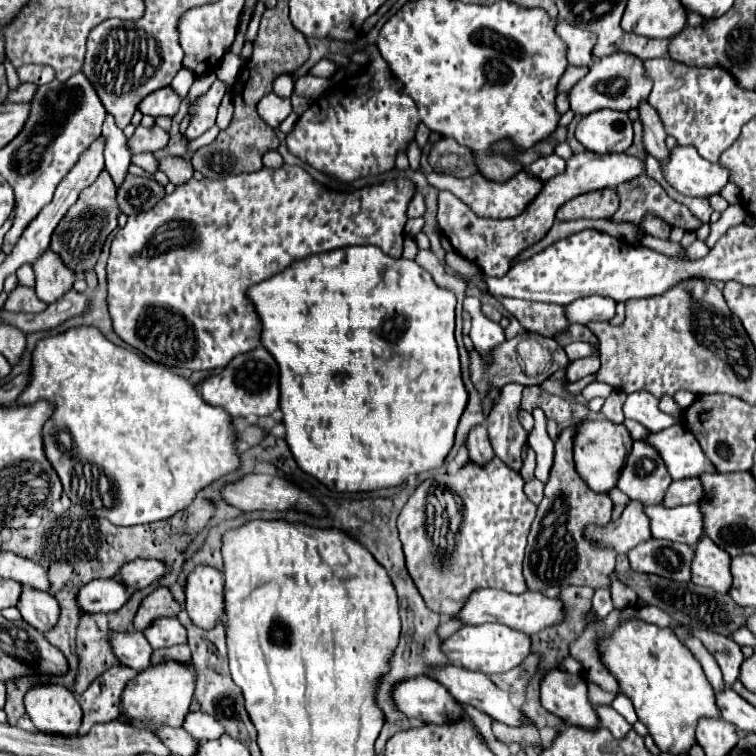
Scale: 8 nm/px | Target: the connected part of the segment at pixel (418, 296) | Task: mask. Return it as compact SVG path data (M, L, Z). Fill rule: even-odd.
M348 246L324 254L312 254L308 258L292 262L284 272L274 274L270 280L248 288L248 300L254 304L256 314L262 320L262 346L274 356L280 368L280 410L284 412L286 442L296 464L338 492L368 492L378 488L390 488L402 484L408 476L424 470L440 468L454 444L454 432L458 420L468 402L468 392L460 376L458 348L454 340L454 308L456 298L450 290L434 284L432 276L420 268L414 260L386 256L376 246Z

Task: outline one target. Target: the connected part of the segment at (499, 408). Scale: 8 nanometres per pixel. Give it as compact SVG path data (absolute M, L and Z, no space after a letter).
M518 383L506 384L500 390L498 400L488 414L488 436L490 436L494 454L502 456L502 460L516 470L520 470L522 466L520 448L526 442L526 430L522 428L516 417L523 389L524 386Z

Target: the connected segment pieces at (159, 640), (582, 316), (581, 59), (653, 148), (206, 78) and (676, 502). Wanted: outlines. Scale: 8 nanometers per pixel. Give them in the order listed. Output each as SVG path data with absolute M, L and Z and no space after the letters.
M158 618L150 626L144 628L144 636L152 648L168 648L176 644L186 644L184 626L178 624L176 618Z
M588 296L566 306L568 320L574 324L586 324L590 320L610 320L616 314L616 300L608 296Z
M560 20L556 34L566 42L566 58L572 66L588 66L592 62L592 46L596 44L592 32Z
M642 100L638 106L640 112L640 122L644 126L644 148L646 152L650 152L654 158L664 160L664 156L668 156L668 148L664 144L666 132L664 132L664 124L656 112L656 108L652 108L648 104L648 100Z
M214 72L202 74L202 78L196 78L196 82L192 84L192 88L190 88L190 92L188 92L190 102L192 102L192 100L196 100L200 94L204 94L204 92L210 88L210 84L212 84L214 80L216 80L216 74L214 74Z
M684 478L674 482L666 496L664 496L664 506L682 506L682 504L698 504L706 498L704 486L700 478Z

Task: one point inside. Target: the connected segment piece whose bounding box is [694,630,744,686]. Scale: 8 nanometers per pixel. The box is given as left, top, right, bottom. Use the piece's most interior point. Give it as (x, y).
(728, 655)

